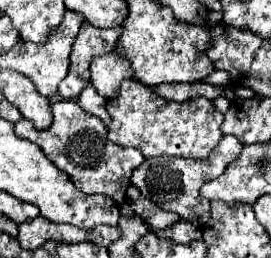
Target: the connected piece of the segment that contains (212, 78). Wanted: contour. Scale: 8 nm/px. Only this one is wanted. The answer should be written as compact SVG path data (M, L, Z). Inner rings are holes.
M218 70L207 76L207 78L204 78L203 82L215 86L227 86L230 83L230 77L227 72Z

